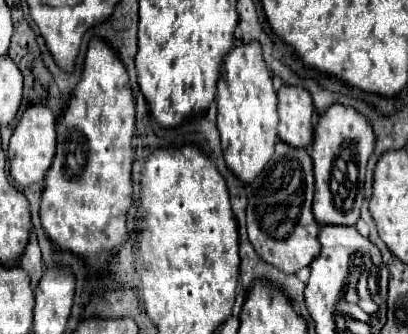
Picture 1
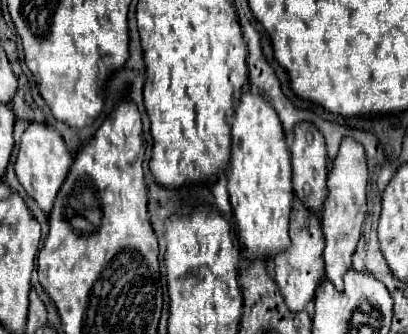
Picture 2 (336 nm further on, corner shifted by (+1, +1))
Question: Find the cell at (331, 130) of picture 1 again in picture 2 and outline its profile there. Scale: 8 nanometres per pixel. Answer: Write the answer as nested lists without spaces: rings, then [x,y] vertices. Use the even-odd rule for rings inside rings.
[[[344,138],[340,152],[334,160],[334,168],[330,170],[330,198],[326,198],[326,208],[322,210],[322,234],[324,234],[324,262],[326,262],[326,278],[340,292],[342,276],[352,264],[352,254],[360,240],[360,228],[366,216],[366,184],[368,184],[368,166],[364,148],[352,138]]]

